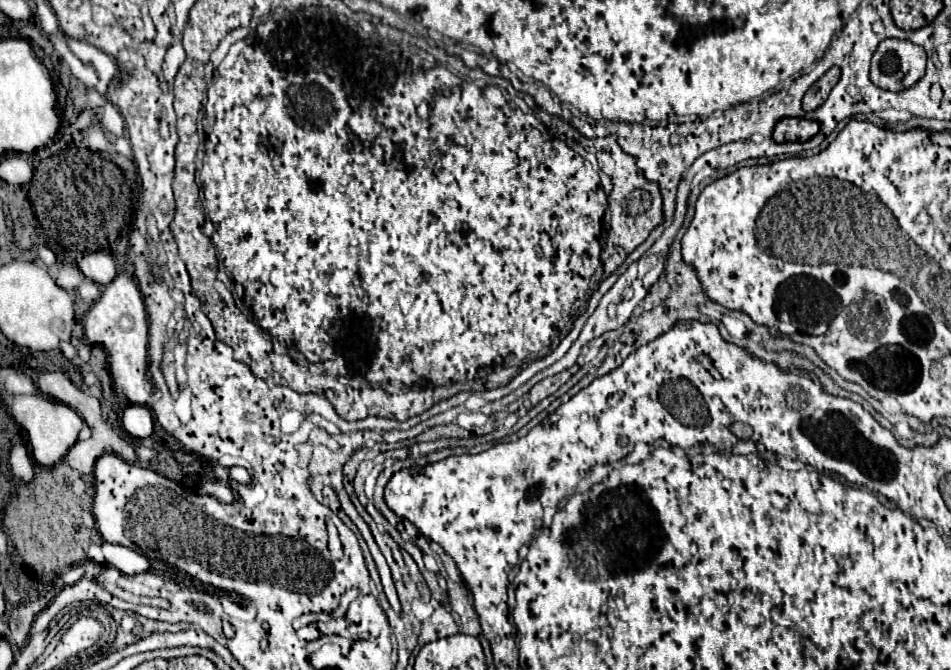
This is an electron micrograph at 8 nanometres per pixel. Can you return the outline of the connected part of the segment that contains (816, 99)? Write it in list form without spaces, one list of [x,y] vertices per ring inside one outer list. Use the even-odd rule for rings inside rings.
[[[830,67],[830,69],[806,91],[806,95],[802,97],[802,109],[804,109],[804,111],[814,111],[814,109],[818,109],[818,107],[826,101],[828,93],[830,93],[832,87],[838,83],[838,79],[840,79],[840,69],[838,69],[838,67]]]

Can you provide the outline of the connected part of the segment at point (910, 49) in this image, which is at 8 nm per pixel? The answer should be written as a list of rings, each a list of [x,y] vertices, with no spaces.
[[[886,39],[872,55],[870,81],[886,91],[902,91],[922,79],[926,51],[906,39]]]

